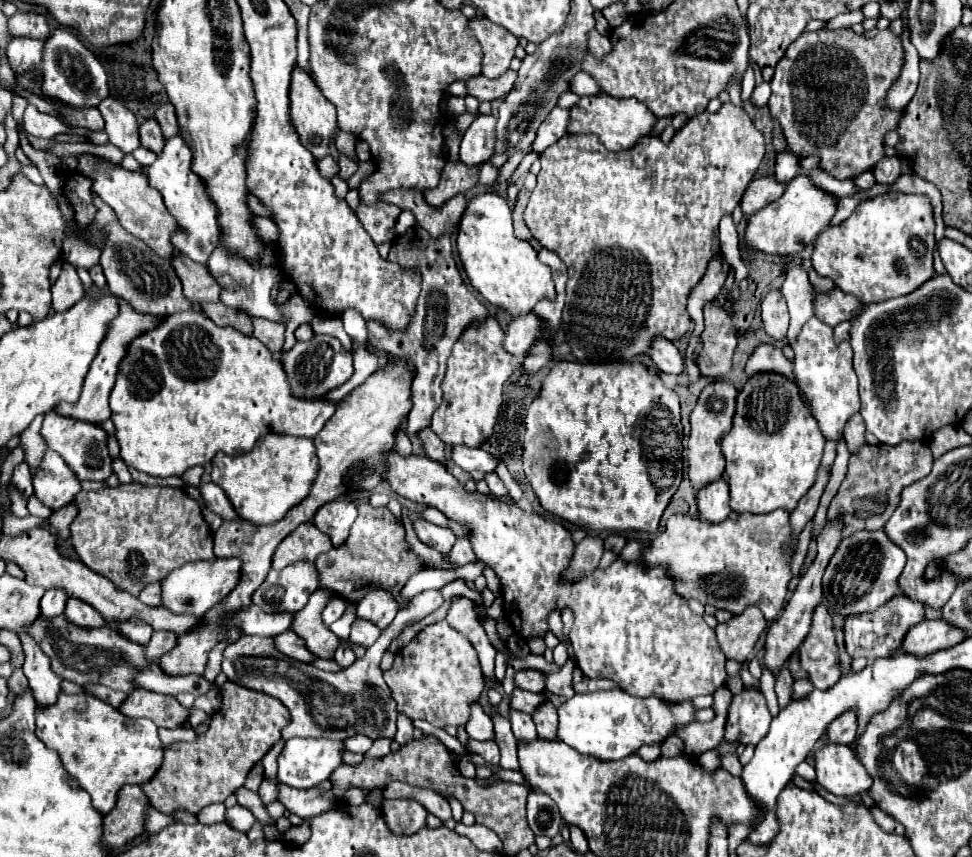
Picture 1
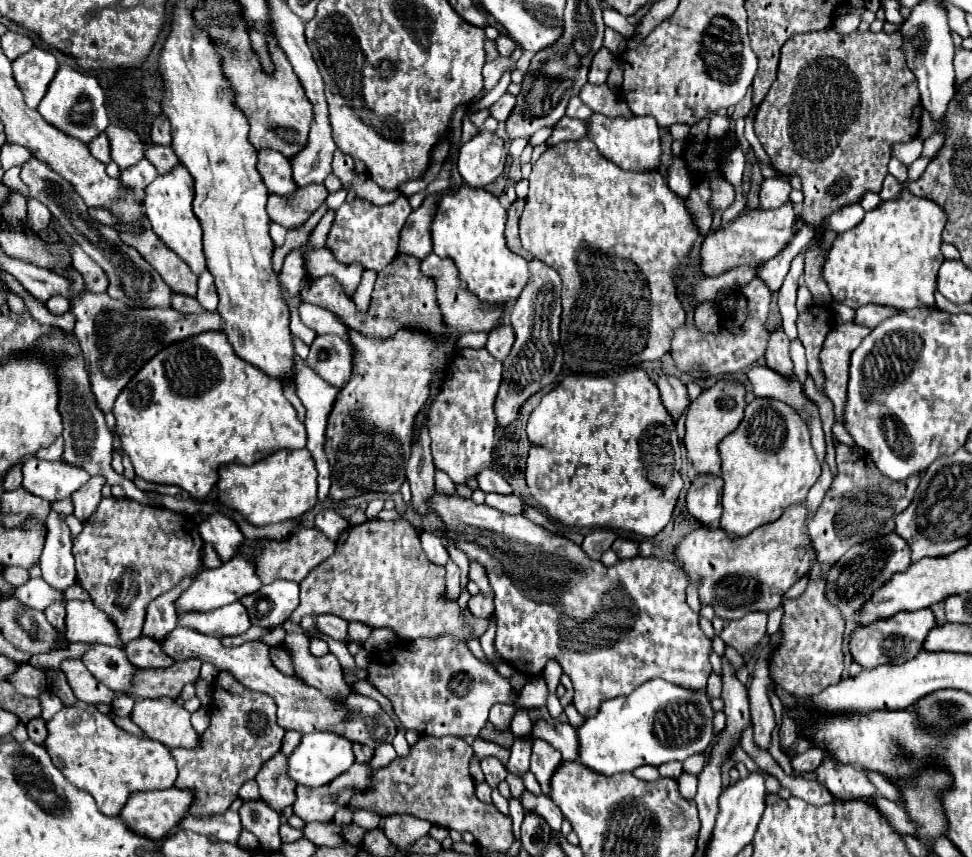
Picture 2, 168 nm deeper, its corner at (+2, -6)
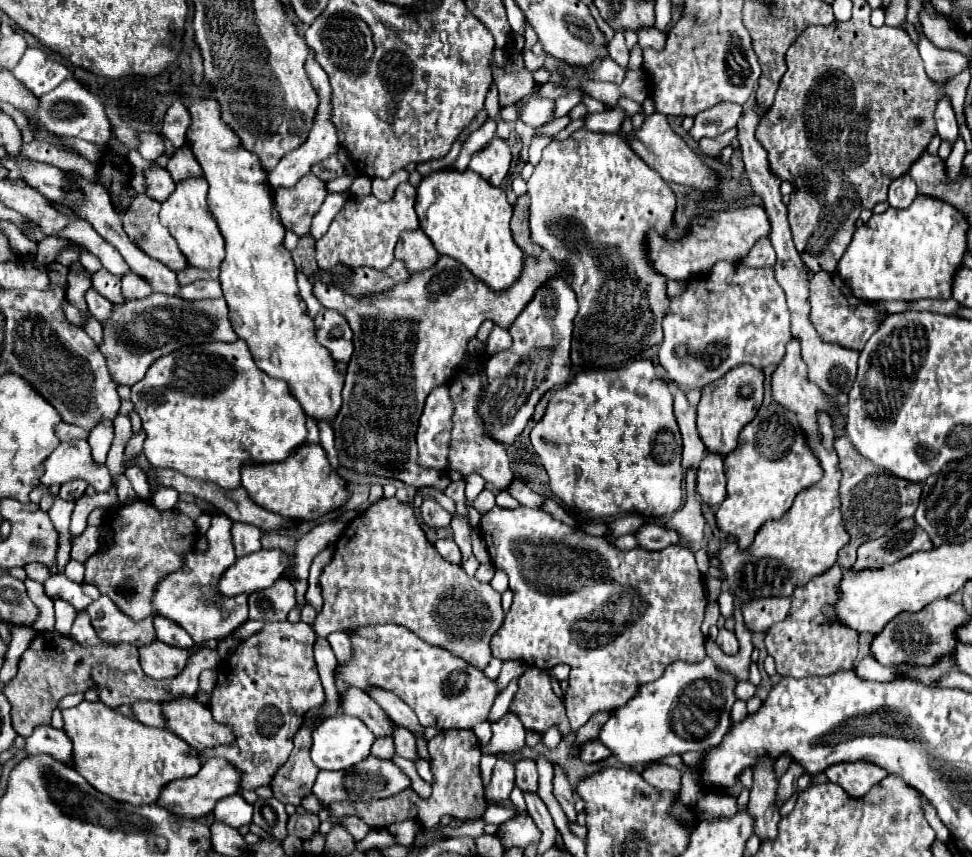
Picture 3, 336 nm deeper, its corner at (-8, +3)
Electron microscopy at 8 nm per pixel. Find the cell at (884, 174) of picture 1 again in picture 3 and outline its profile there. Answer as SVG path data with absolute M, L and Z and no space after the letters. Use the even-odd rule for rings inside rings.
M902 175L902 177L898 177L898 179L894 179L890 183L888 203L894 209L906 209L914 201L916 195L918 195L918 191L916 191L916 185L914 185L912 177L910 175Z

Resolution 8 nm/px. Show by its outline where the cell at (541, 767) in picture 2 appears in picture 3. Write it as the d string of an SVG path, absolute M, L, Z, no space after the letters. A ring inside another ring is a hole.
M560 769L554 771L554 797L558 797L558 801L560 801L566 817L568 817L568 821L576 823L576 811L574 811L576 799L574 799L574 793L570 789L570 783L568 783L566 775Z

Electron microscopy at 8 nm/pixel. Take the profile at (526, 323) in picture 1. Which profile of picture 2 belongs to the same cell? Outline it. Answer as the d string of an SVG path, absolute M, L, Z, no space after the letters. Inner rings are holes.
M500 324L498 328L494 328L492 332L488 332L488 342L486 348L492 356L496 356L500 362L510 354L512 350L512 342L516 338L512 338L512 326L510 324Z

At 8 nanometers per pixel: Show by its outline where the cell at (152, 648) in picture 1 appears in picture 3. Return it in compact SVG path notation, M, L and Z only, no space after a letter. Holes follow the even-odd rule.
M160 641L140 647L140 665L148 677L170 679L182 673L188 661L188 651Z

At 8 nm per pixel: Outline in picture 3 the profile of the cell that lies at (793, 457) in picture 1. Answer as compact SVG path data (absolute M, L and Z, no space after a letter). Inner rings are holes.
M770 403L758 409L754 421L750 421L738 441L764 441L770 449L762 449L756 453L742 451L742 447L724 457L724 473L726 473L726 499L716 511L716 525L726 535L732 535L740 549L748 549L754 541L756 531L770 519L780 519L790 507L794 497L822 479L822 469L806 445L804 433L798 427L796 415L782 409L778 403Z

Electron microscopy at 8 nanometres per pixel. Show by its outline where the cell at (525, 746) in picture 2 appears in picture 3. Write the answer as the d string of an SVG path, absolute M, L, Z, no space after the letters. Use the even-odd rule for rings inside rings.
M518 761L516 765L516 787L522 793L536 793L538 791L538 771L534 761Z

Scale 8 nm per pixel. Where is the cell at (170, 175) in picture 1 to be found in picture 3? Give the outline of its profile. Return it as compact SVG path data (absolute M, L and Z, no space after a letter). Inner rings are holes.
M190 177L178 183L174 193L162 203L160 223L172 233L188 265L202 267L202 269L214 269L214 267L220 267L220 263L226 257L226 251L224 251L224 237L208 209L206 193L208 193L208 183L204 179Z

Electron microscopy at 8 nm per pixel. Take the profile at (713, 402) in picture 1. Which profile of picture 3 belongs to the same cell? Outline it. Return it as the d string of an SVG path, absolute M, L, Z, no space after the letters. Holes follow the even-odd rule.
M738 365L730 369L722 379L706 385L702 389L702 399L698 403L698 433L706 445L706 451L726 457L738 445L738 433L748 425L764 399L764 375L762 369L752 365Z

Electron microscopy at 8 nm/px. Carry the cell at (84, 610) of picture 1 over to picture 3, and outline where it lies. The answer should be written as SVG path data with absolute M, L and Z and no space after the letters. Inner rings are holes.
M106 595L94 601L86 611L92 619L92 627L96 629L98 637L106 643L112 643L112 645L130 643L130 645L142 647L142 645L154 643L156 639L152 617L134 621L128 615L124 615Z

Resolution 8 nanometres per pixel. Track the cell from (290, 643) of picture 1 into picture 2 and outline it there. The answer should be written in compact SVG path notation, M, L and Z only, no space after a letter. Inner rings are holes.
M304 630L286 634L284 648L290 654L290 660L296 668L296 674L310 686L322 690L330 698L344 698L348 696L350 688L344 682L342 666L334 654L326 656L312 656L310 650L310 636L306 636Z

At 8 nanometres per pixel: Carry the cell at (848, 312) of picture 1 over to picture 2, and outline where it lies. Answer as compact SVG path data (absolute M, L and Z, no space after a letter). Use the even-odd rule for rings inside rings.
M866 304L866 306L856 310L854 324L876 328L884 318L892 316L894 312L898 312L898 310L896 308L888 308L888 306L878 306L878 304Z

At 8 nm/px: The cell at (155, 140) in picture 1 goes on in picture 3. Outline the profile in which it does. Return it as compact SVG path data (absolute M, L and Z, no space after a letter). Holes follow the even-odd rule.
M184 147L176 149L176 153L168 159L166 169L172 175L174 183L180 183L180 181L184 181L188 177L204 177L194 153L190 149L184 149Z

